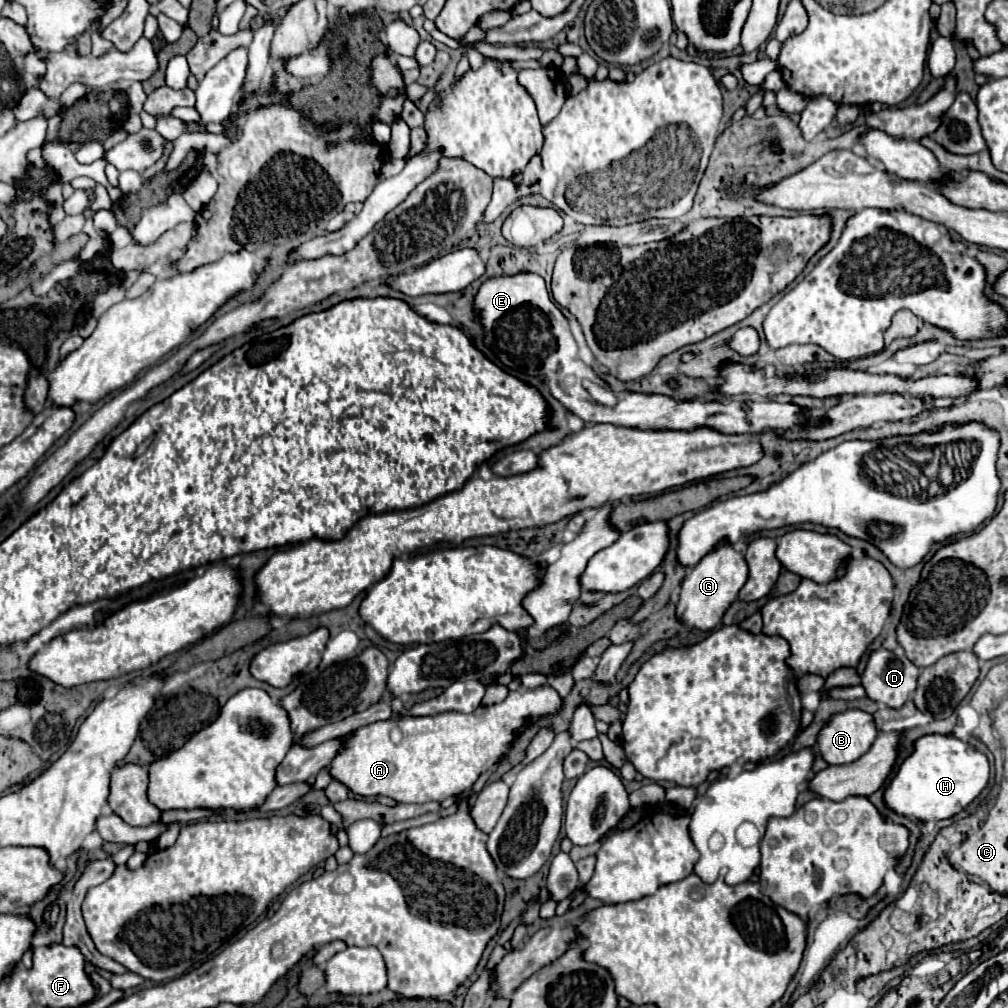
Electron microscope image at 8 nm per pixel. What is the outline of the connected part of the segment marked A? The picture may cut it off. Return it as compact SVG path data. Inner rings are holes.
M542 684L534 690L522 688L522 692L512 690L504 702L492 706L478 706L470 714L438 714L438 718L390 718L384 722L374 722L364 726L346 742L346 746L338 752L338 756L330 764L330 774L334 780L340 780L354 794L360 796L388 796L396 802L442 802L450 796L458 796L468 790L484 770L488 770L494 762L506 760L508 750L514 744L514 736L518 730L526 730L534 726L538 720L546 716L554 716L562 710L560 694Z

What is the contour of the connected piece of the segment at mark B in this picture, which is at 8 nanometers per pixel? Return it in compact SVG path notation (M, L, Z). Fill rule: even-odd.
M846 710L834 714L818 734L818 752L828 764L850 764L864 756L878 730L874 718L864 710Z

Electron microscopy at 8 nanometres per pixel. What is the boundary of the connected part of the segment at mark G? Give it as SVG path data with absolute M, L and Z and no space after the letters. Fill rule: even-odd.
M722 544L718 550L714 550L714 554L702 558L702 562L698 562L698 566L690 568L686 574L676 606L676 618L694 630L712 632L720 624L724 612L736 600L738 590L746 584L746 578L748 570L742 554L738 554L730 544Z

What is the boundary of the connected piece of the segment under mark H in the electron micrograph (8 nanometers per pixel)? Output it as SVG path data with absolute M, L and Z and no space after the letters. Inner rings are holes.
M930 734L914 744L914 752L900 764L892 782L884 792L886 806L896 814L916 820L946 820L960 814L972 804L990 780L990 764L986 754L954 736Z

